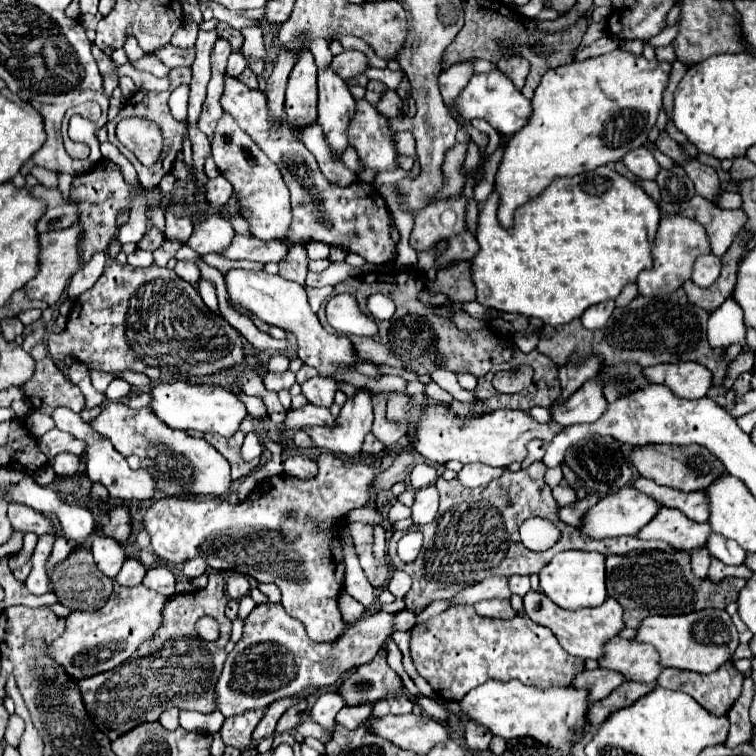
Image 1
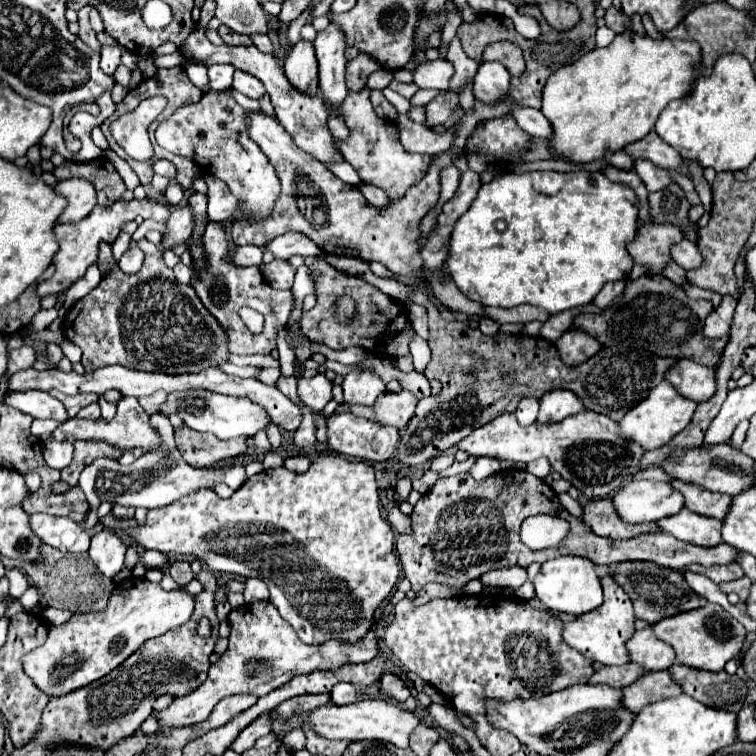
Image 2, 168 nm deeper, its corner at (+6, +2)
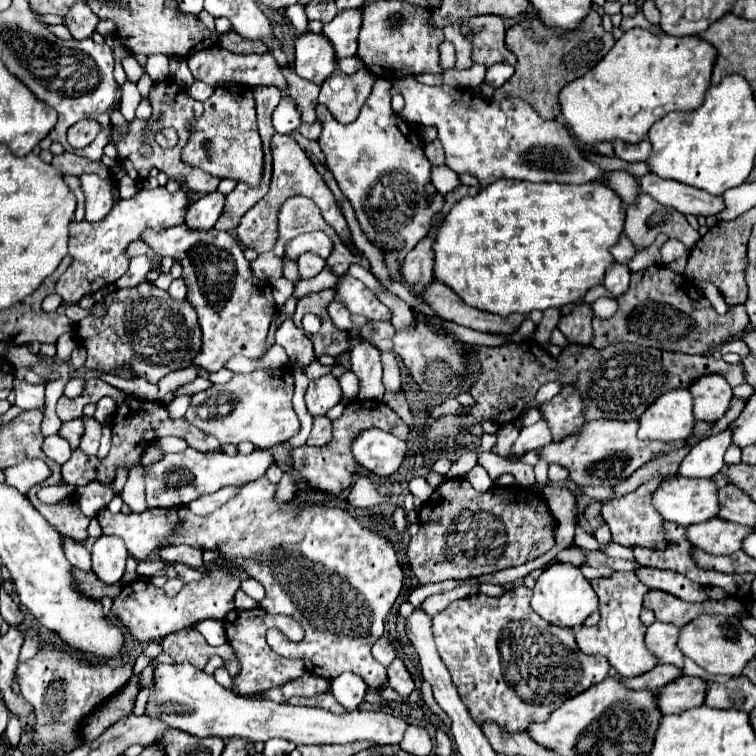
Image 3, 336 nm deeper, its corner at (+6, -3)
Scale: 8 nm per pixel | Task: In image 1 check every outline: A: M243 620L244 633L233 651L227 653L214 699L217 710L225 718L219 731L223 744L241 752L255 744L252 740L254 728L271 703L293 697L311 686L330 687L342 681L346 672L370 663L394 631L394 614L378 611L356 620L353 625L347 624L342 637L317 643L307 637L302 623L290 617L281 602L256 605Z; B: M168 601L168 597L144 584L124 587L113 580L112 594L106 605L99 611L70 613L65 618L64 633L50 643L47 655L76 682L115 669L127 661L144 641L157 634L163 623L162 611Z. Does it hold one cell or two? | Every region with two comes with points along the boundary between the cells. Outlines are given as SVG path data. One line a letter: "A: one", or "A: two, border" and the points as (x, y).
A: two, border (267, 706), (246, 709), (243, 712), (225, 718)
B: one

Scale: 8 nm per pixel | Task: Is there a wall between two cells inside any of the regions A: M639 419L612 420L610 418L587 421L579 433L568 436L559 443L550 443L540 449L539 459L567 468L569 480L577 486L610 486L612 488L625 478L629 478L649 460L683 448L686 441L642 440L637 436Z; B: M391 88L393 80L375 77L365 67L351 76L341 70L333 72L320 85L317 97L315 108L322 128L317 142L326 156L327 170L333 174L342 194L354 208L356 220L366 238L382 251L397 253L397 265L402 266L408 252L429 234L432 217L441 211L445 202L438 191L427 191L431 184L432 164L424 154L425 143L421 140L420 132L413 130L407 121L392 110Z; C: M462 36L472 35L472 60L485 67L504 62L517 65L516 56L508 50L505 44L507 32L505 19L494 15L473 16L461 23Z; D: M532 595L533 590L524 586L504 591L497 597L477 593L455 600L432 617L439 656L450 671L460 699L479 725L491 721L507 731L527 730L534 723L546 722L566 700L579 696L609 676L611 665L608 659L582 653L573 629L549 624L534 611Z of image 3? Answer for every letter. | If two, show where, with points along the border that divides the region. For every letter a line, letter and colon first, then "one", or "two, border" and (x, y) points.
A: one
B: two, border (376, 77), (354, 121), (341, 123), (323, 105), (317, 104)
C: one
D: one

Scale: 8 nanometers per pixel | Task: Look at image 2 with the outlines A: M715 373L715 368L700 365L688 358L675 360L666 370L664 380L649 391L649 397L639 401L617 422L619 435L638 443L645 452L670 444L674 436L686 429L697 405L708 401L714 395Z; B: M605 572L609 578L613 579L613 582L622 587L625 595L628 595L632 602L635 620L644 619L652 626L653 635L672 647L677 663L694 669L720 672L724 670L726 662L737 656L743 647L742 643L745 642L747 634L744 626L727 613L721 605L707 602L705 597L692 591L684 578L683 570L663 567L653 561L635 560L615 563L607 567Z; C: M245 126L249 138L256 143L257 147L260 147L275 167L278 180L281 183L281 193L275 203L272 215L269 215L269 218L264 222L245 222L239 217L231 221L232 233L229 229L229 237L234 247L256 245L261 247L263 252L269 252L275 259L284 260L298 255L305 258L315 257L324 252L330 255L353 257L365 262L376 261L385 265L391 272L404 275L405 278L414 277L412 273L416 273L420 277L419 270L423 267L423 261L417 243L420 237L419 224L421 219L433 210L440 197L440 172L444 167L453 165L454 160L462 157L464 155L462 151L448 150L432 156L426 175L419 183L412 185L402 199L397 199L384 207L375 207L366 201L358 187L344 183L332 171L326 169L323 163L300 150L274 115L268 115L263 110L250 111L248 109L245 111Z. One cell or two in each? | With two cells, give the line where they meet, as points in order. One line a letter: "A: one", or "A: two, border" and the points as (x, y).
A: two, border (664, 380), (667, 380), (680, 394), (698, 403)
B: two, border (706, 601), (702, 606), (664, 616), (650, 625)
C: two, border (261, 247), (270, 239), (293, 230), (304, 234), (323, 251)

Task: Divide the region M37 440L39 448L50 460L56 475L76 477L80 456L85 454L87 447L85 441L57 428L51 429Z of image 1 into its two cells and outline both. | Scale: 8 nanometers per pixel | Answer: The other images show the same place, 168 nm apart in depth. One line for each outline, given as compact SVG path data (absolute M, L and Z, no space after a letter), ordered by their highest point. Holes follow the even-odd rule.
M51 429L42 437L37 438L39 448L42 453L51 461L58 454L68 452L73 455L82 456L85 454L86 443L83 440L76 439L74 435L60 431L60 429Z
M68 452L60 453L50 461L50 464L56 475L75 478L80 466L80 456Z

